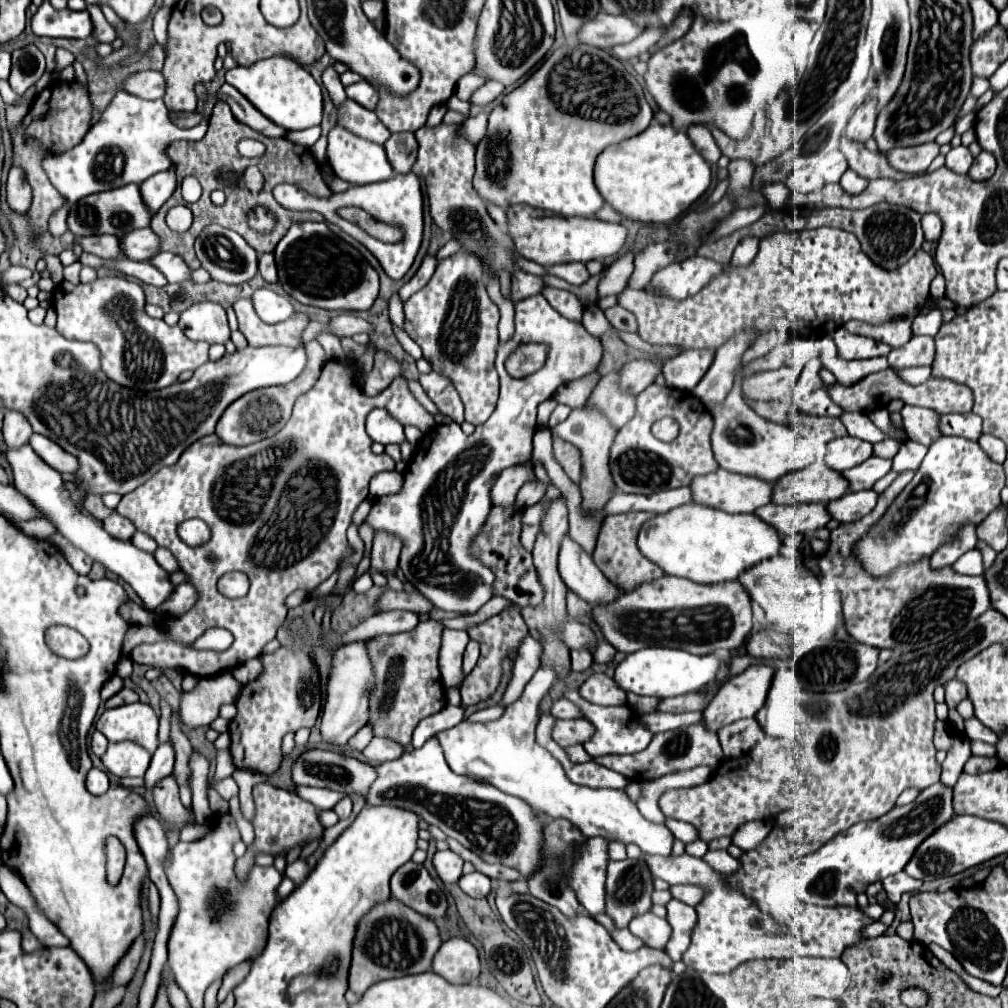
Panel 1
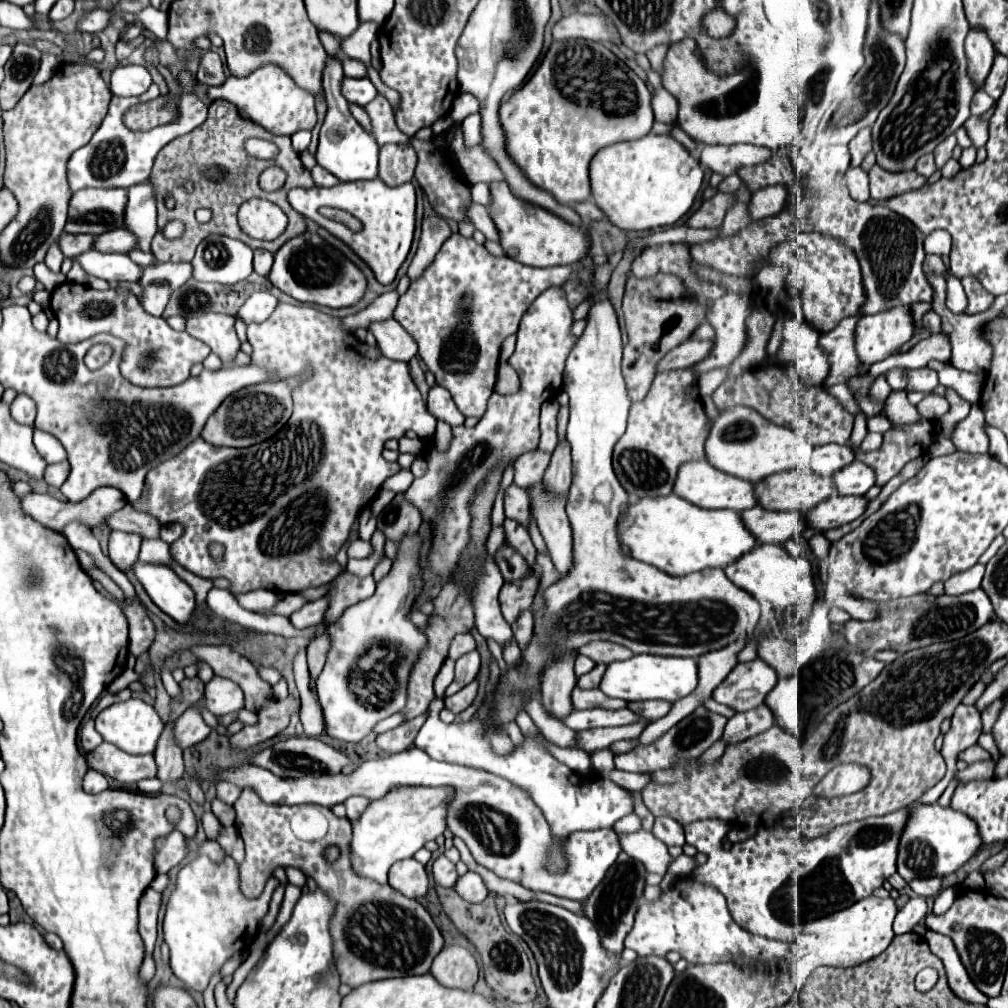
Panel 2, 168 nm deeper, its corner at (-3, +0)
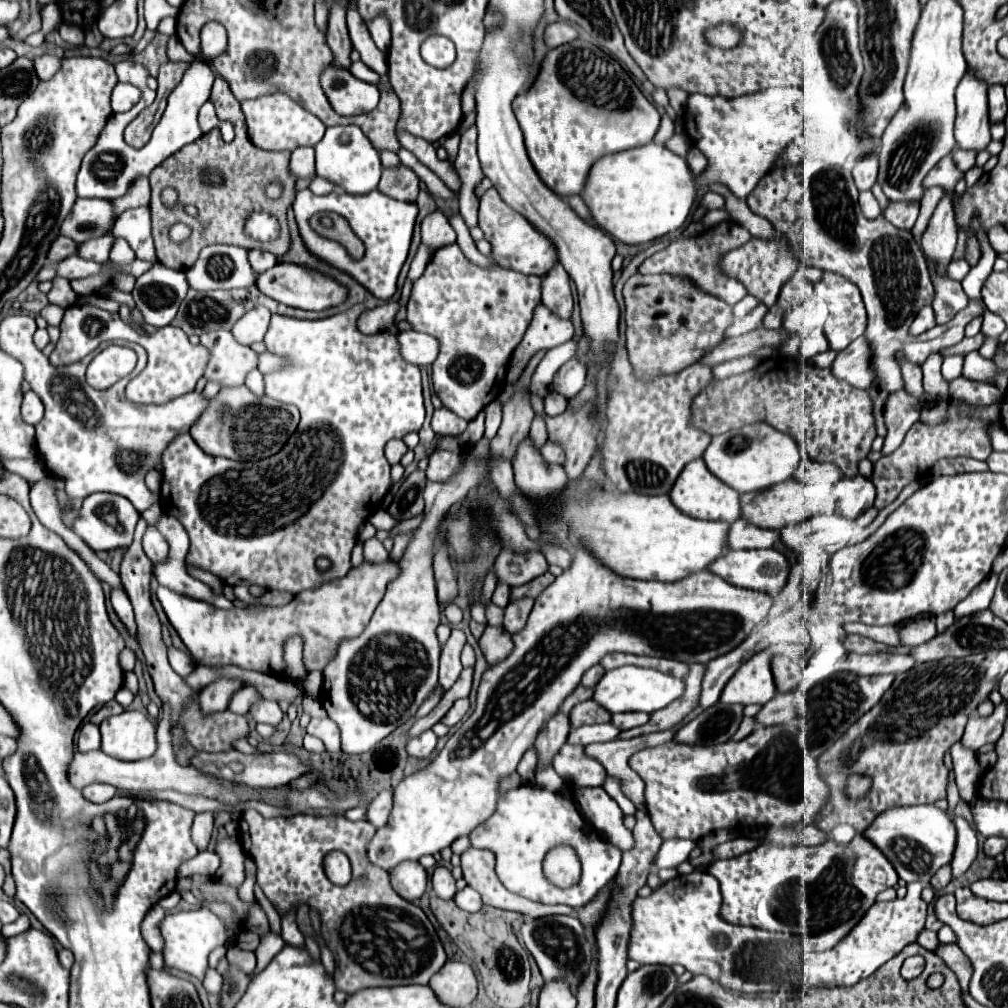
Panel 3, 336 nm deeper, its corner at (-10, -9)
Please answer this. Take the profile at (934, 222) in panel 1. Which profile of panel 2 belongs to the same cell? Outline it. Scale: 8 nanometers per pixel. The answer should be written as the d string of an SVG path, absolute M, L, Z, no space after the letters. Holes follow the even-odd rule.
M943 230L927 234L924 241L924 250L927 254L947 256L951 252L951 236L947 232L943 232Z

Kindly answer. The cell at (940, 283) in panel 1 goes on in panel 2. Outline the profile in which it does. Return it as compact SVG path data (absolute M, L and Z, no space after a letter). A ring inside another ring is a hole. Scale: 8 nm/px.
M955 276L947 278L947 300L945 300L945 304L953 314L961 314L967 306L967 296L963 292L961 280Z

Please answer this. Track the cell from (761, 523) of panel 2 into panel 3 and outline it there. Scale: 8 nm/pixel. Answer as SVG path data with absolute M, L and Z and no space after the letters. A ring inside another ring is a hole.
M738 519L730 523L730 533L726 533L726 545L730 545L730 551L734 549L768 549L776 543L778 531L772 529L760 529L756 525L750 525L744 519Z

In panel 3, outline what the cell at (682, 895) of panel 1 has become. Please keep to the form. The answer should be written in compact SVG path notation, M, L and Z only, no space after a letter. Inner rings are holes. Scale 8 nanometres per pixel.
M862 835L850 843L828 839L816 847L758 845L738 857L714 861L708 873L720 883L720 917L726 923L790 931L800 939L804 951L826 951L838 945L874 905L876 895L898 883L890 861Z

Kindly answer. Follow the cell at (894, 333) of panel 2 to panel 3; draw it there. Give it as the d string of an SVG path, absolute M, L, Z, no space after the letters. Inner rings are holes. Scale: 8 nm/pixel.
M928 305L928 307L924 307L924 309L916 315L916 319L914 319L912 327L910 327L910 333L912 333L912 335L924 333L924 331L928 331L928 329L932 329L932 327L936 327L936 321L934 321L934 311L932 311L932 307Z

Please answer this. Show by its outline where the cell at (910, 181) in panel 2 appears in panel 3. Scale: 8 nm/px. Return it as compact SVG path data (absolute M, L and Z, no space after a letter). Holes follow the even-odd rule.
M890 203L886 209L886 219L898 229L912 229L918 219L918 205L914 203Z

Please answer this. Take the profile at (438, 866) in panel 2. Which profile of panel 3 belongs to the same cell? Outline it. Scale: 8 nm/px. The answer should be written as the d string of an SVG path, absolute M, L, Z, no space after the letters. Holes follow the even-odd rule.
M436 867L432 873L432 889L442 899L452 899L456 893L454 877L446 867Z

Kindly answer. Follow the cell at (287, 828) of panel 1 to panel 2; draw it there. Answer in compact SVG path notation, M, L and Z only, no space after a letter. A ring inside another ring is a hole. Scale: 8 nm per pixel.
M243 788L233 808L237 812L237 830L245 842L245 860L239 864L239 886L247 898L257 898L263 892L265 880L269 880L273 868L295 866L337 900L339 906L331 920L331 936L335 948L335 966L343 984L357 988L373 980L429 972L433 958L443 948L443 936L439 928L435 926L431 914L417 900L405 898L391 886L381 886L373 880L353 874L349 864L351 822L347 824L347 818L337 818L329 808L319 806L319 812L323 812L329 822L329 830L321 840L305 842L299 840L291 830L291 818L297 806L267 804L259 800L253 788ZM329 846L339 848L339 858L335 862L325 858L325 850Z

